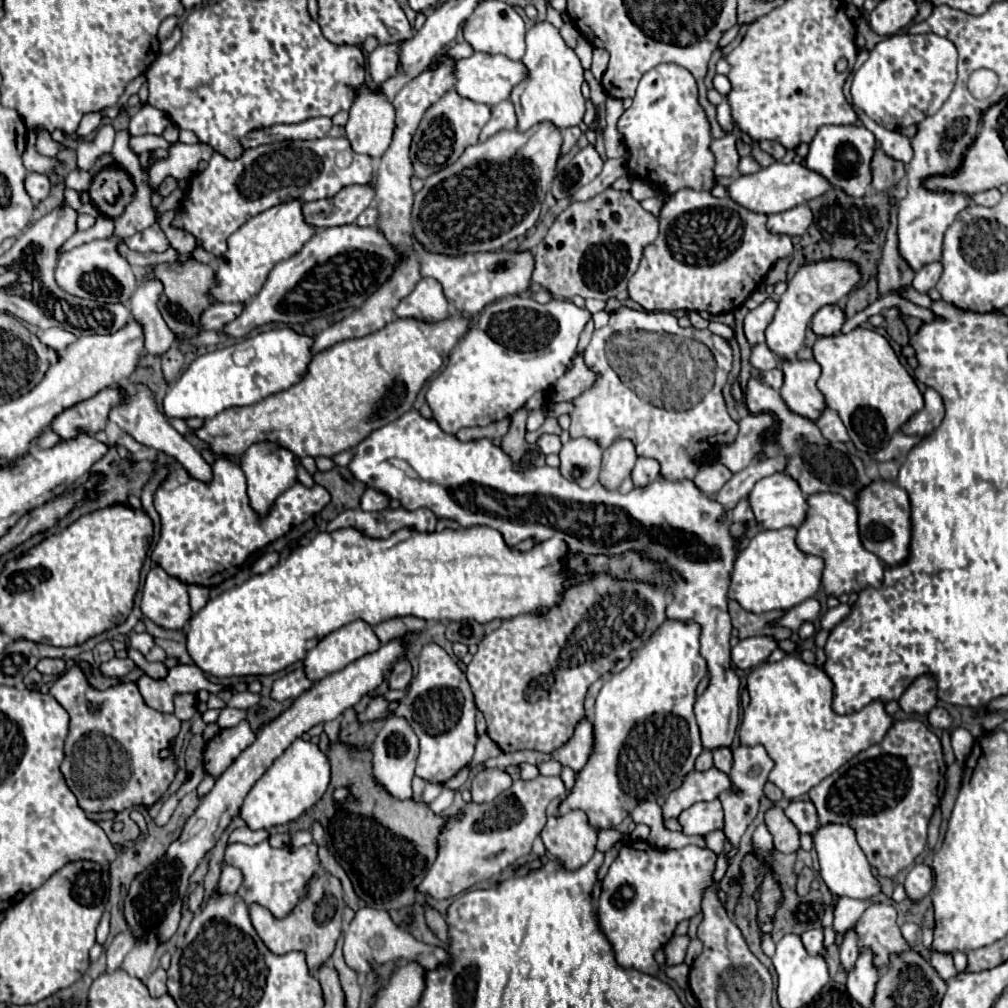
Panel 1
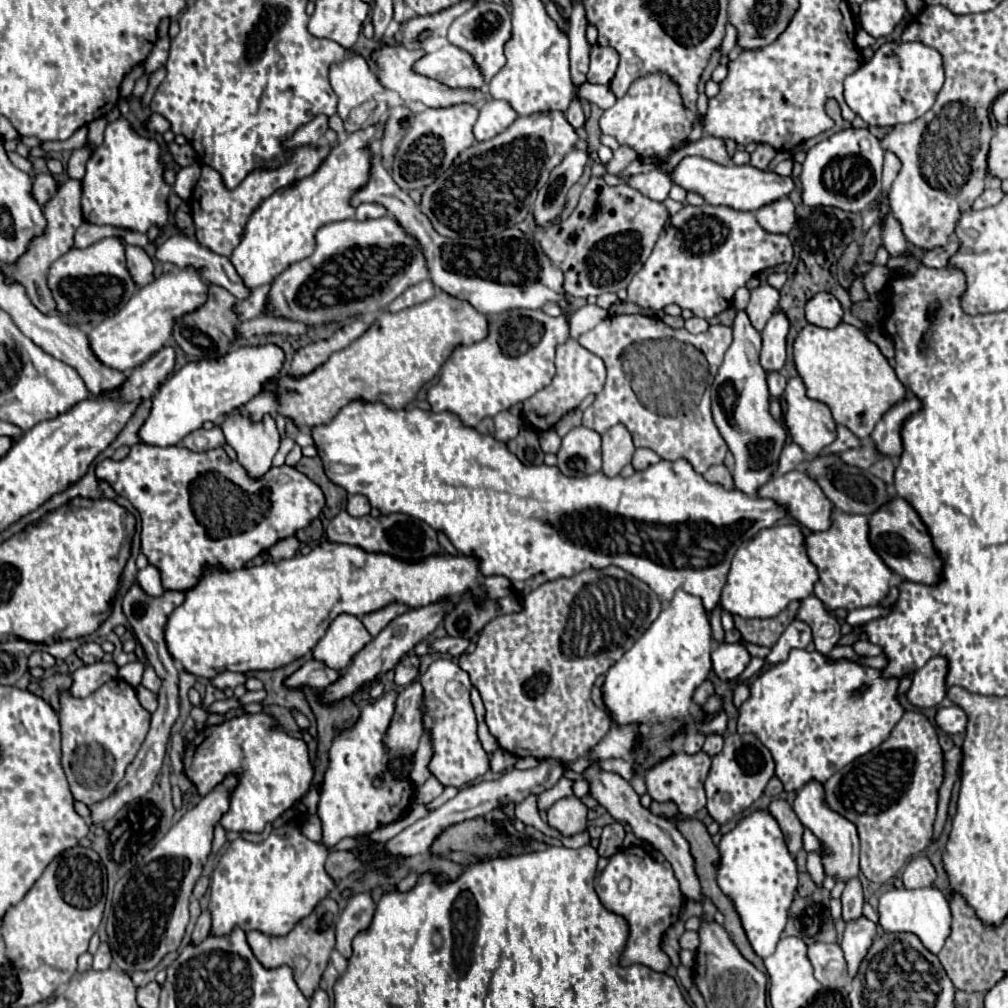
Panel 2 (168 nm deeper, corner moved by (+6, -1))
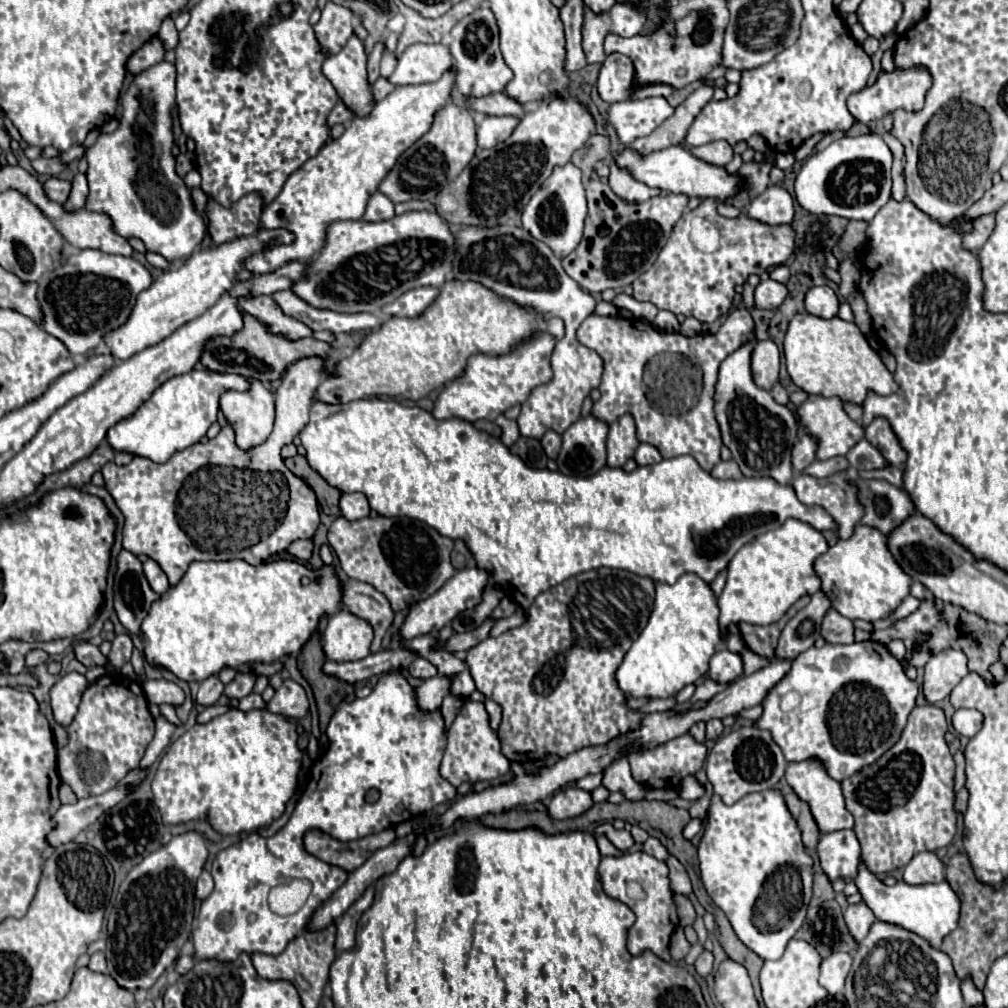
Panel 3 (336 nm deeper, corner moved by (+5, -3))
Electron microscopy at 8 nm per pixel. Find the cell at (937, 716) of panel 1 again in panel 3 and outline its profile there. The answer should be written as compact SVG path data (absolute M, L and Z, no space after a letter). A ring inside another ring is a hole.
M956 710L952 716L952 726L960 736L972 738L982 728L982 714L978 710Z

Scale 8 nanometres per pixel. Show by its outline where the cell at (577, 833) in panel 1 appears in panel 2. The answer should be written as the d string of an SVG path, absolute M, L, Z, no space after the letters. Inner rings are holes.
M577 796L561 798L549 808L547 822L567 836L583 832L587 826L587 806Z

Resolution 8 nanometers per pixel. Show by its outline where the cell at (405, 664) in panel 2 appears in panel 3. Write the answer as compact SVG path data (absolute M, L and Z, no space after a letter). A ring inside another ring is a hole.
M416 658L416 660L410 664L408 672L410 672L410 676L420 678L420 680L426 680L426 678L436 676L436 668L434 668L428 660L424 660L424 658Z

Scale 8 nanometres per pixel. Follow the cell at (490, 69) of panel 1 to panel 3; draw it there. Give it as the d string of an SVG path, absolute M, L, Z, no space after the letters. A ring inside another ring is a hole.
M414 44L402 56L398 56L398 66L388 80L396 86L426 84L426 82L440 80L440 76L452 68L454 68L454 58L450 56L450 50L444 44Z

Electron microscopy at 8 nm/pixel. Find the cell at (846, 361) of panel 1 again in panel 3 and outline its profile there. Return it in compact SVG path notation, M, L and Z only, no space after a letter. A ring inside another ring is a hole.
M808 312L796 314L784 338L784 358L790 378L808 394L820 394L826 398L838 396L842 402L862 406L868 392L898 390L892 374L880 356L870 348L860 328L854 322L844 322L838 316L822 320L818 316L810 316Z

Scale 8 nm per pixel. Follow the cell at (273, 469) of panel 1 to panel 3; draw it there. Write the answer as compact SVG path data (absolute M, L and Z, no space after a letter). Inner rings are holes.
M250 380L250 392L224 392L220 410L236 434L236 446L250 450L268 440L274 424L274 396L258 380Z

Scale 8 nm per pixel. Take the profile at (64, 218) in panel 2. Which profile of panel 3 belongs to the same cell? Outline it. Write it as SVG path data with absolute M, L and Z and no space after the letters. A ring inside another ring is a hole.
M76 174L76 176L74 176L74 182L72 182L70 196L68 196L68 200L64 202L64 210L66 210L66 212L82 210L82 208L84 208L84 202L86 202L86 196L88 196L86 176L84 176L84 174Z

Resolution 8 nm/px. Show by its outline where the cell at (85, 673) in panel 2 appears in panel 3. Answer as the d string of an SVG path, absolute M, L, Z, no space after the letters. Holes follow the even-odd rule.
M70 672L52 686L50 704L52 704L52 712L54 712L56 722L60 722L62 726L70 724L72 716L78 710L82 694L88 686L90 686L90 682L80 672Z

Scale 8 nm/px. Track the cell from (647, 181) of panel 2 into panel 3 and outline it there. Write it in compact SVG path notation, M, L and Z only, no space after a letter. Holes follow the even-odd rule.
M610 164L608 182L613 192L626 194L626 196L622 196L624 200L634 200L636 202L636 198L648 198L648 196L660 194L660 190L648 187L646 184L640 184L639 181L634 180L634 176L628 170L624 170L616 164Z

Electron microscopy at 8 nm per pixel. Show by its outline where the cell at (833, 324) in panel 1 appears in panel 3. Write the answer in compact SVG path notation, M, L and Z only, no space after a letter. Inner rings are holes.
M814 286L806 294L806 312L818 318L834 318L838 314L838 296L830 286Z

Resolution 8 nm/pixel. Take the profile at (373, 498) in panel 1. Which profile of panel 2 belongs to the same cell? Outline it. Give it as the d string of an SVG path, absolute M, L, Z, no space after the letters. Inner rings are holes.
M361 494L349 496L347 512L349 512L351 516L355 516L355 518L357 518L357 516L367 516L369 510L371 510L371 506L369 506L369 500L367 500L365 496L361 496Z

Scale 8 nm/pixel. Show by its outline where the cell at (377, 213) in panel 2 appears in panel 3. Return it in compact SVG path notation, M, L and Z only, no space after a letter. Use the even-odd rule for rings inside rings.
M374 192L368 200L364 220L380 222L380 220L390 220L392 216L394 216L394 204L382 192Z

